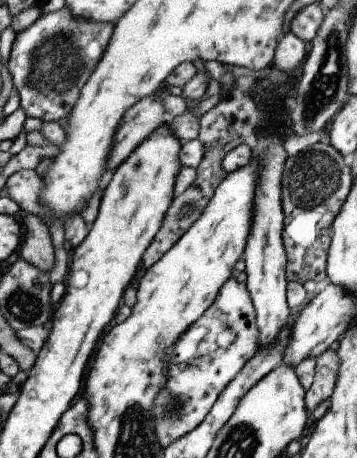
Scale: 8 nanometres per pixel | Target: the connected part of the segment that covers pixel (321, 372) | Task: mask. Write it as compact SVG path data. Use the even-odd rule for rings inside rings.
M326 349L316 358L312 384L305 391L304 407L312 411L320 401L328 400L334 389L338 369L338 355L331 349Z

